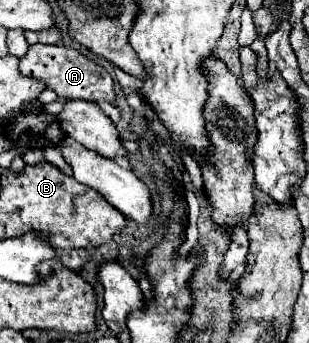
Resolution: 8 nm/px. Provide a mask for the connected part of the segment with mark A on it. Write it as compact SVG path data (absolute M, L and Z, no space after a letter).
M31 45L27 55L19 59L19 71L27 77L43 79L49 89L53 89L59 97L63 99L83 99L91 103L115 103L115 89L113 89L113 79L109 71L99 65L97 61L81 55L75 49L69 49L65 45Z

